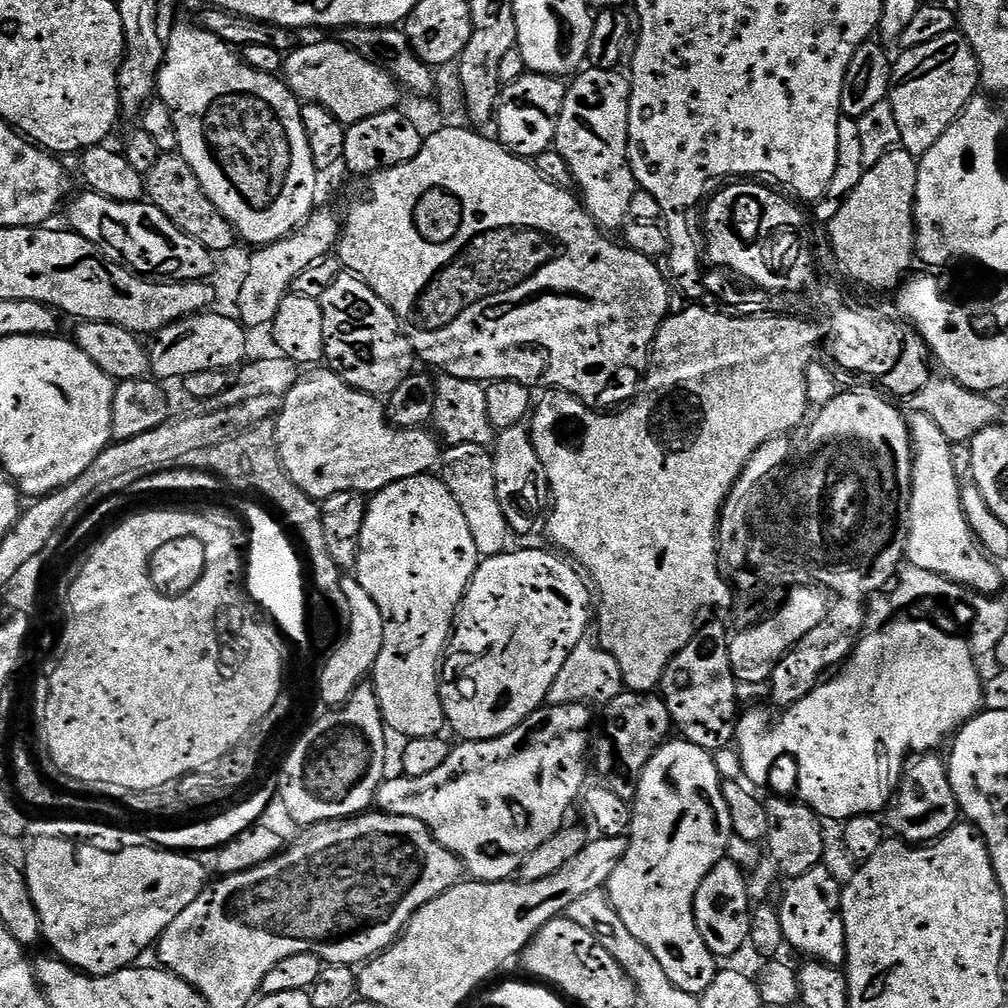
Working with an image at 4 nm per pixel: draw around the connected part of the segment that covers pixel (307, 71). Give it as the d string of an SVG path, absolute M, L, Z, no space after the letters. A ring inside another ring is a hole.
M332 40L321 44L301 43L287 53L282 76L293 94L309 104L321 104L345 126L399 109L402 89L396 79L379 64L353 52L348 45Z

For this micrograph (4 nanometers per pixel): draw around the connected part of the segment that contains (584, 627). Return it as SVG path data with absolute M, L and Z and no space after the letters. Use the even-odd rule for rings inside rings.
M524 548L521 552L505 550L497 556L489 556L481 559L476 568L474 578L468 583L466 594L462 598L459 610L456 611L454 631L448 641L446 655L442 660L442 675L440 678L440 701L444 707L444 719L449 729L460 735L461 741L466 740L493 740L510 730L514 730L530 714L534 714L539 708L545 707L548 692L554 684L555 678L562 670L571 651L578 645L579 640L590 630L588 619L594 616L594 596L586 590L582 581L574 570L568 565L567 559L561 558L555 551L543 552L540 548Z

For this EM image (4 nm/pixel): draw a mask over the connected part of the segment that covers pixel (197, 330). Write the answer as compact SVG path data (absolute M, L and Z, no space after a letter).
M216 310L201 312L199 316L188 316L155 333L153 340L156 341L150 344L151 375L169 382L175 376L183 378L202 370L235 369L245 363L244 355L248 352L247 335L249 333L239 319L219 316Z

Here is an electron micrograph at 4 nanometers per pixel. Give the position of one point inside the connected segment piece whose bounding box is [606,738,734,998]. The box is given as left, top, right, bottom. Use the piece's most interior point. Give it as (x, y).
(681, 827)

